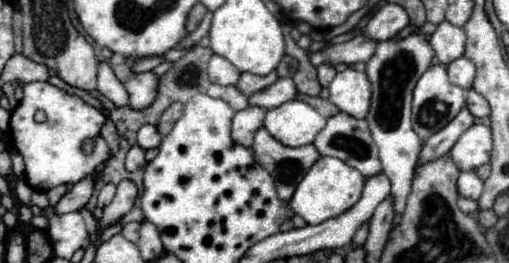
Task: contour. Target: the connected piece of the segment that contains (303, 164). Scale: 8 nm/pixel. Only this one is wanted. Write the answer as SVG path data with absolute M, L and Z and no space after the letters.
M265 127L255 133L251 149L257 163L263 165L275 177L277 193L285 201L291 199L295 187L301 183L311 165L319 159L319 151L315 149L315 145L287 147L273 139Z

